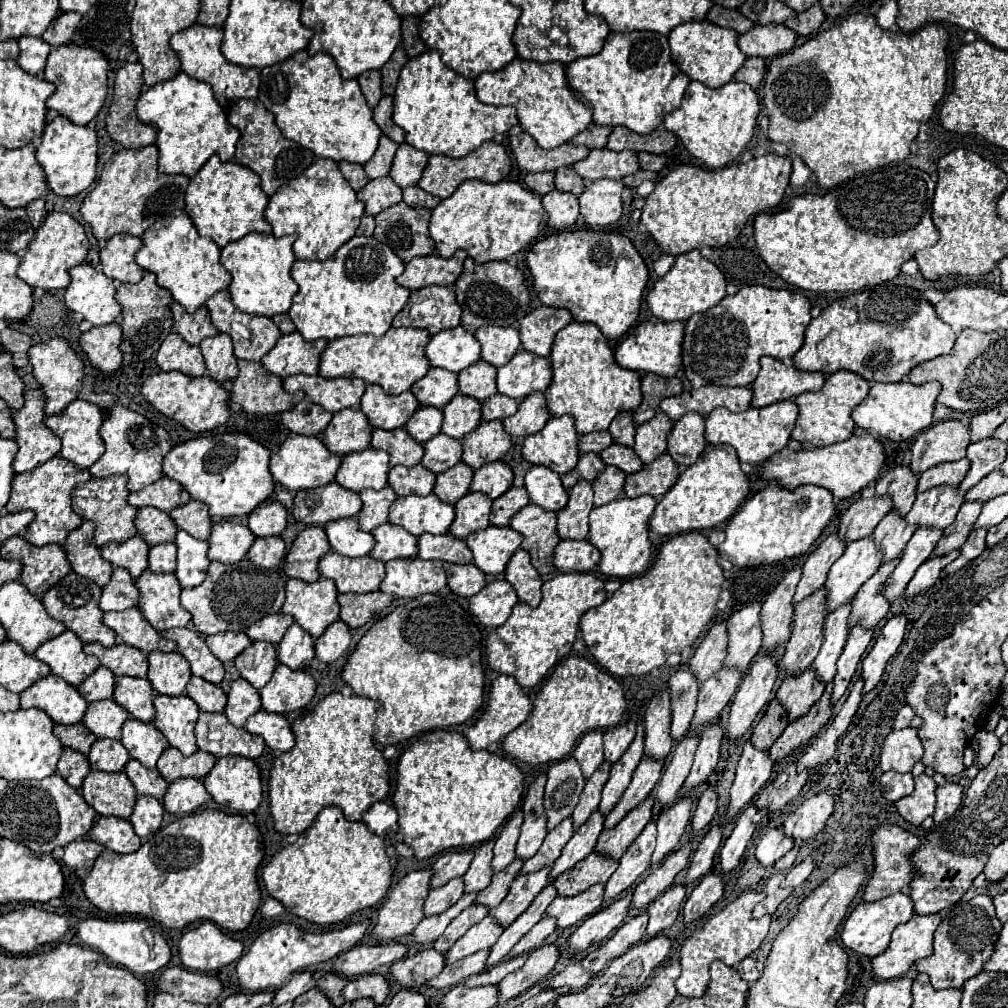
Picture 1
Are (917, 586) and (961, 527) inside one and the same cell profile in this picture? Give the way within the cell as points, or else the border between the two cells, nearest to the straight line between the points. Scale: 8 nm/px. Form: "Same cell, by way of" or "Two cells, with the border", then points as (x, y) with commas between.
Two cells, with the border (932, 558), (936, 559), (937, 557), (948, 555), (949, 553), (955, 552), (956, 550), (959, 551)

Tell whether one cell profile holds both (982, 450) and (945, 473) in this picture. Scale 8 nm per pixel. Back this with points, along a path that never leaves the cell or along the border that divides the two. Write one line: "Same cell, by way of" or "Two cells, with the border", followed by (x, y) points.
Two cells, with the border (958, 487), (963, 482), (963, 479), (965, 479), (970, 469), (970, 461), (966, 458)

